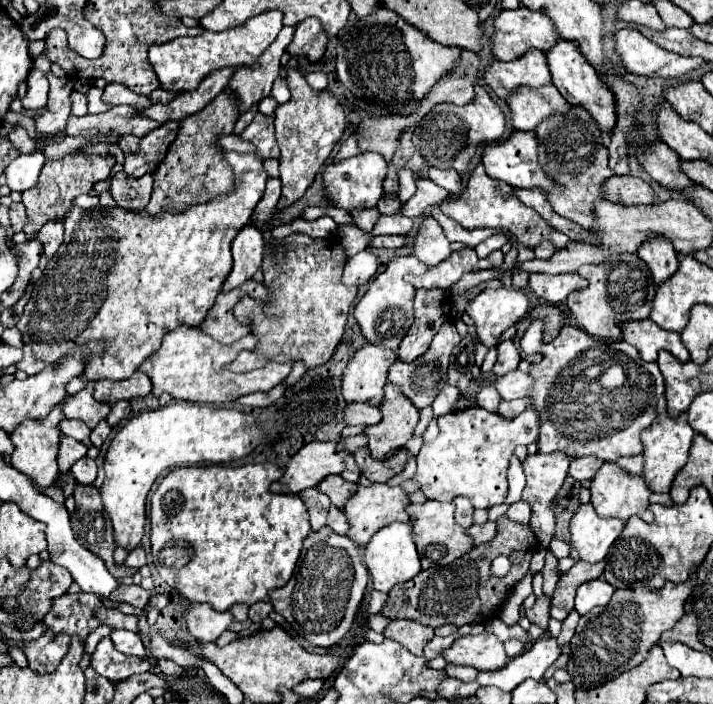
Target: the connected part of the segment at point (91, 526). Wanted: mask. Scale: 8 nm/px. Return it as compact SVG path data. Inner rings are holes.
M77 483L73 497L75 497L75 511L71 515L71 525L73 525L75 539L85 549L89 549L97 557L101 557L105 567L109 569L109 573L115 579L127 577L127 573L131 573L131 575L137 573L137 571L133 571L125 565L117 565L113 561L113 551L115 551L113 529L111 529L107 515L103 513L99 489Z

